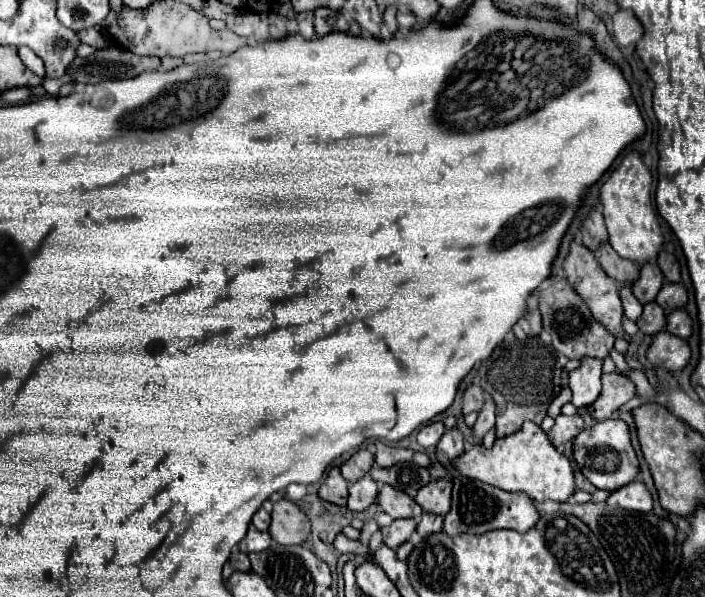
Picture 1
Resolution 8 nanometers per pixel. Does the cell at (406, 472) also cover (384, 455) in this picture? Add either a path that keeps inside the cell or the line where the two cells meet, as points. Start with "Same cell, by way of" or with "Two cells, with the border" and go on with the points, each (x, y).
Two cells, with the border (374, 464), (387, 468), (395, 466), (398, 462), (411, 461)

